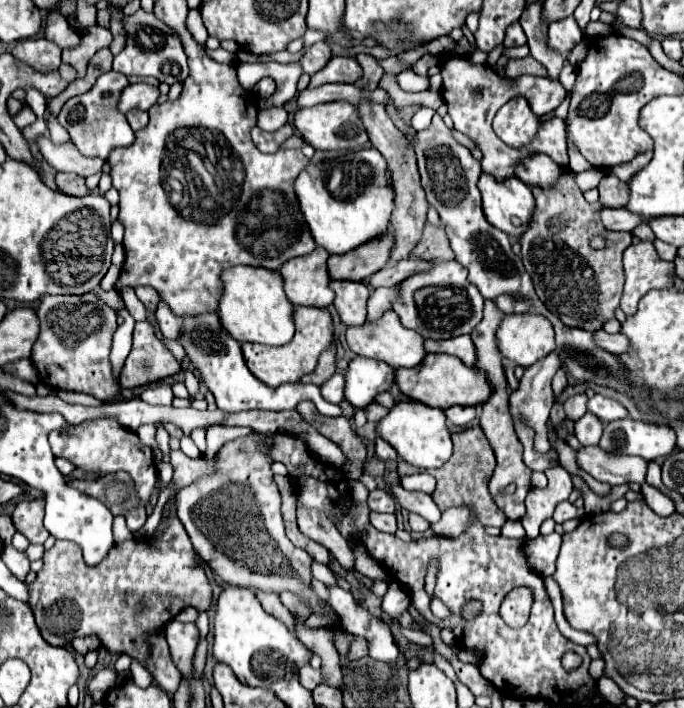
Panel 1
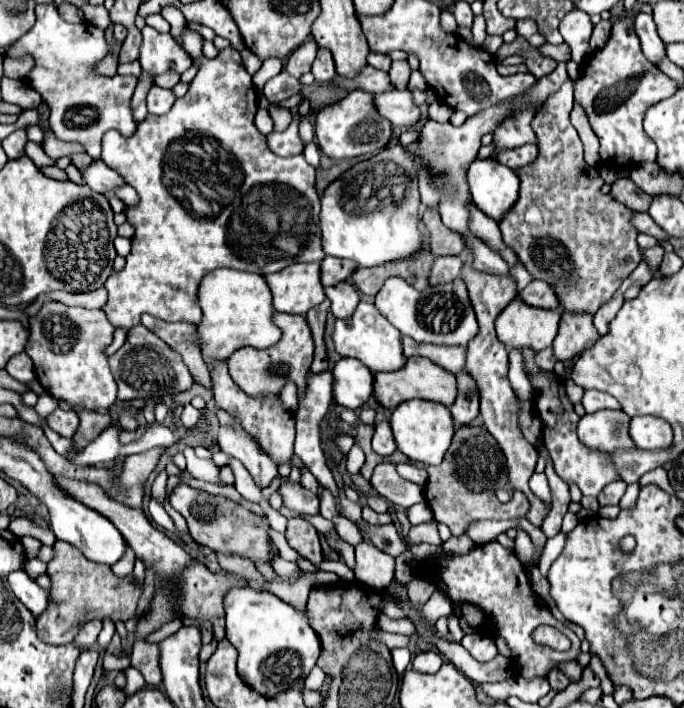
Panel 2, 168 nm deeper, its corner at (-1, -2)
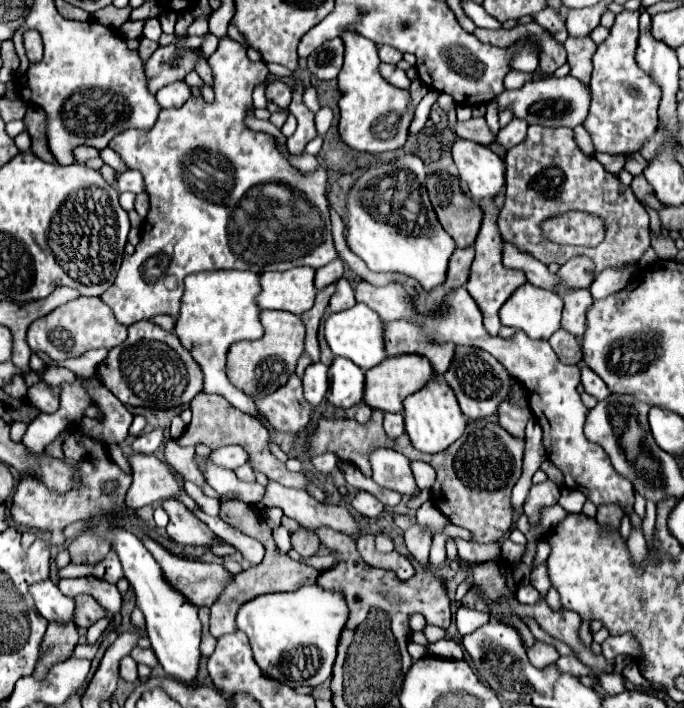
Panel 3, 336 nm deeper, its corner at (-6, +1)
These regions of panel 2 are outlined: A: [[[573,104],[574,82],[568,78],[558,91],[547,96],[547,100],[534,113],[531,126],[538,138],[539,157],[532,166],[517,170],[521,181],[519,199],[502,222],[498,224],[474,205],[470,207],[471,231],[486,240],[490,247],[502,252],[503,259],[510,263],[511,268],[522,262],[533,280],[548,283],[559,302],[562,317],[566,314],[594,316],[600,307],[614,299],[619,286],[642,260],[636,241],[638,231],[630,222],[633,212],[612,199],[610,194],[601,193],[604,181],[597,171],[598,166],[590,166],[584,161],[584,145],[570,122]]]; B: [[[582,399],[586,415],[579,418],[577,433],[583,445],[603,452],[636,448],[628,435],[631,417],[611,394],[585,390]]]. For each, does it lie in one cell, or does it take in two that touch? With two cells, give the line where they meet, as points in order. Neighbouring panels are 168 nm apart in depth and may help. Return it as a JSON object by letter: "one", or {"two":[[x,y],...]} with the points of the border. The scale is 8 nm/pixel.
{"A":{"two":[[499,224],[498,228],[501,239],[520,261]]},"B":{"two":[[621,410],[603,408],[586,414]]}}

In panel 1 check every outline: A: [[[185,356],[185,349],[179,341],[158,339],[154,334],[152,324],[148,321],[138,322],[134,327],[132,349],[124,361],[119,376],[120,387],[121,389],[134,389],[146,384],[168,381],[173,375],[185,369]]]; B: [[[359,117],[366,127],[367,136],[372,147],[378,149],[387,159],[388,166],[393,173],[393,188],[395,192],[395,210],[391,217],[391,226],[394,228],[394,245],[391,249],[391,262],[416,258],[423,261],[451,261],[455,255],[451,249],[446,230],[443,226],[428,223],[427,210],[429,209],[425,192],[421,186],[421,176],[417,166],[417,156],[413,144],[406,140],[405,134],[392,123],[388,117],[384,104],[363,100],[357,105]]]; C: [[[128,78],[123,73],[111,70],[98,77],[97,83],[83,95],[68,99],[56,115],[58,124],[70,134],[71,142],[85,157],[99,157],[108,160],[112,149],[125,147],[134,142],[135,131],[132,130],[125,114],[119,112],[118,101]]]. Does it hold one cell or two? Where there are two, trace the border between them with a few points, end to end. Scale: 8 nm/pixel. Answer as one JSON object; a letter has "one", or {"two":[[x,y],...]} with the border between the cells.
{"A":{"two":[[162,340],[161,342],[165,347],[183,364]]},"B":{"two":[[427,222],[411,252],[411,257]]},"C":"one"}

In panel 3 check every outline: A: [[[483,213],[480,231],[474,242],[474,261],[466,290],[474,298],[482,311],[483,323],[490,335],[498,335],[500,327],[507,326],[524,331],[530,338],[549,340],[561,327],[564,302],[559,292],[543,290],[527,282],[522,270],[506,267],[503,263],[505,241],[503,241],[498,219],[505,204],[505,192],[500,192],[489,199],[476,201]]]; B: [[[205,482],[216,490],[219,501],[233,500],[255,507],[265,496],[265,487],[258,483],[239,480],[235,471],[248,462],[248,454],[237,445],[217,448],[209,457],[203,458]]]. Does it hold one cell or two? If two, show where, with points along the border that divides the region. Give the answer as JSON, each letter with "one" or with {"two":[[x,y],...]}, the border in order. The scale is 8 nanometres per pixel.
{"A":{"two":[[526,282],[522,283],[499,308],[498,319],[502,325]]},"B":{"two":[[209,456],[213,463],[234,471]]}}

